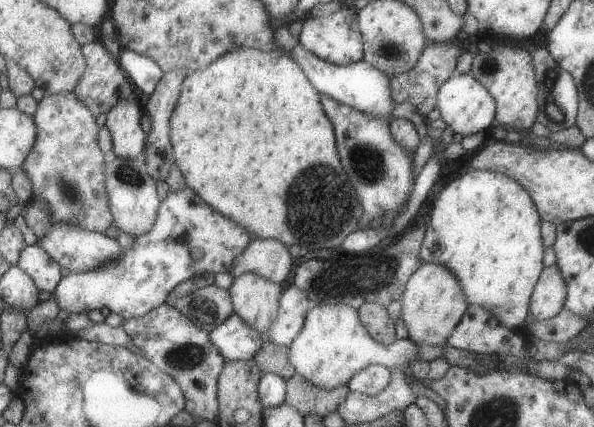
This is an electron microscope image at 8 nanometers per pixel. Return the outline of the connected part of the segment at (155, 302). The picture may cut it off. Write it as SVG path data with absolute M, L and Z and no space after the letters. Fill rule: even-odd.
M185 186L182 190L170 191L160 203L153 227L134 239L134 248L123 250L117 261L85 273L70 273L62 277L53 292L59 310L87 315L92 310L101 310L116 312L123 319L140 318L149 310L168 302L171 290L178 283L204 272L214 275L229 272L234 259L245 250L252 236L247 229L214 210ZM192 248L202 249L203 258L192 258Z

